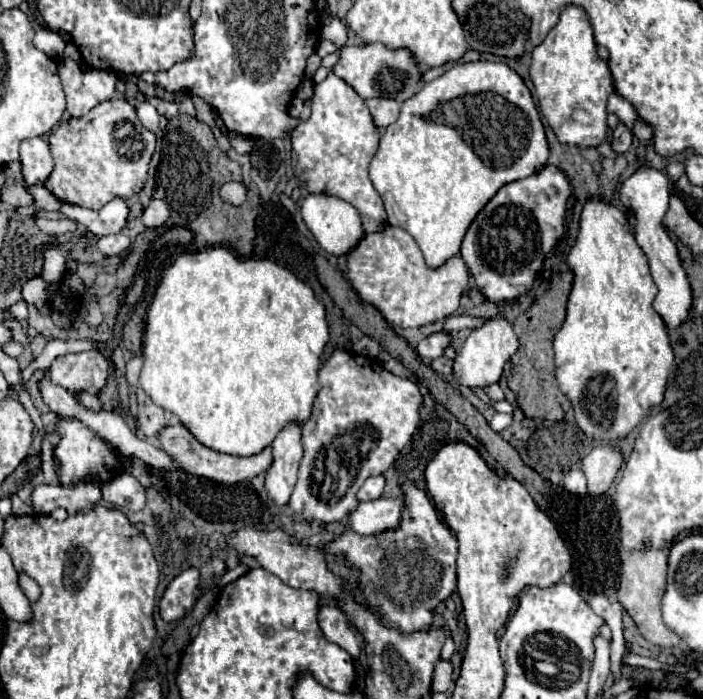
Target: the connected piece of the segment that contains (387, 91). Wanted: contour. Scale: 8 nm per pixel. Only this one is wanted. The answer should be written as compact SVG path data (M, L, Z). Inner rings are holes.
M381 43L361 45L361 47L341 47L341 55L337 65L333 67L333 73L343 79L347 85L355 89L355 93L363 99L369 97L389 97L397 101L405 101L417 93L421 87L421 73L417 67L417 61L407 49L391 51Z

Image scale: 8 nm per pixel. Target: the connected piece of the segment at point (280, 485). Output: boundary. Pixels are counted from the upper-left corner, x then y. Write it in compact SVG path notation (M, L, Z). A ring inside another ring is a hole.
M291 423L271 443L273 463L265 471L265 489L267 495L279 505L287 505L297 483L297 469L303 457L301 445L301 425Z

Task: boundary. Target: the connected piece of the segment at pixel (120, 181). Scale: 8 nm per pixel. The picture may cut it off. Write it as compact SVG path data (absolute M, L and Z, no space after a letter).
M119 97L103 101L85 117L59 123L49 135L49 147L55 169L45 187L61 201L97 211L115 197L131 199L143 189L155 151L155 135L141 125L135 107Z

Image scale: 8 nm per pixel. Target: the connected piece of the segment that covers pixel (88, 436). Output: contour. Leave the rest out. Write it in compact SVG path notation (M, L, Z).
M61 419L57 423L57 433L61 435L59 443L53 449L55 459L59 461L59 477L63 485L73 485L79 483L91 475L109 481L113 479L111 469L115 469L119 465L117 455L113 453L113 447L107 441L101 441L101 437L93 437L93 433L89 433L89 429L85 429L85 425L81 425L81 421L65 421Z

